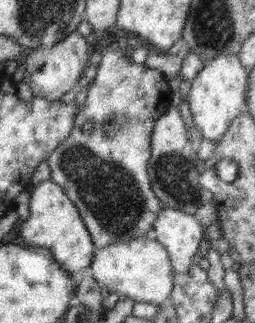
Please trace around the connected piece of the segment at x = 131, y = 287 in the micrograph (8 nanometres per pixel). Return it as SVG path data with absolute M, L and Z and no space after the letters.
M153 236L130 241L117 241L103 248L97 248L89 265L92 277L107 287L110 292L121 297L129 297L135 302L162 305L170 302L173 290L173 267L166 248Z

